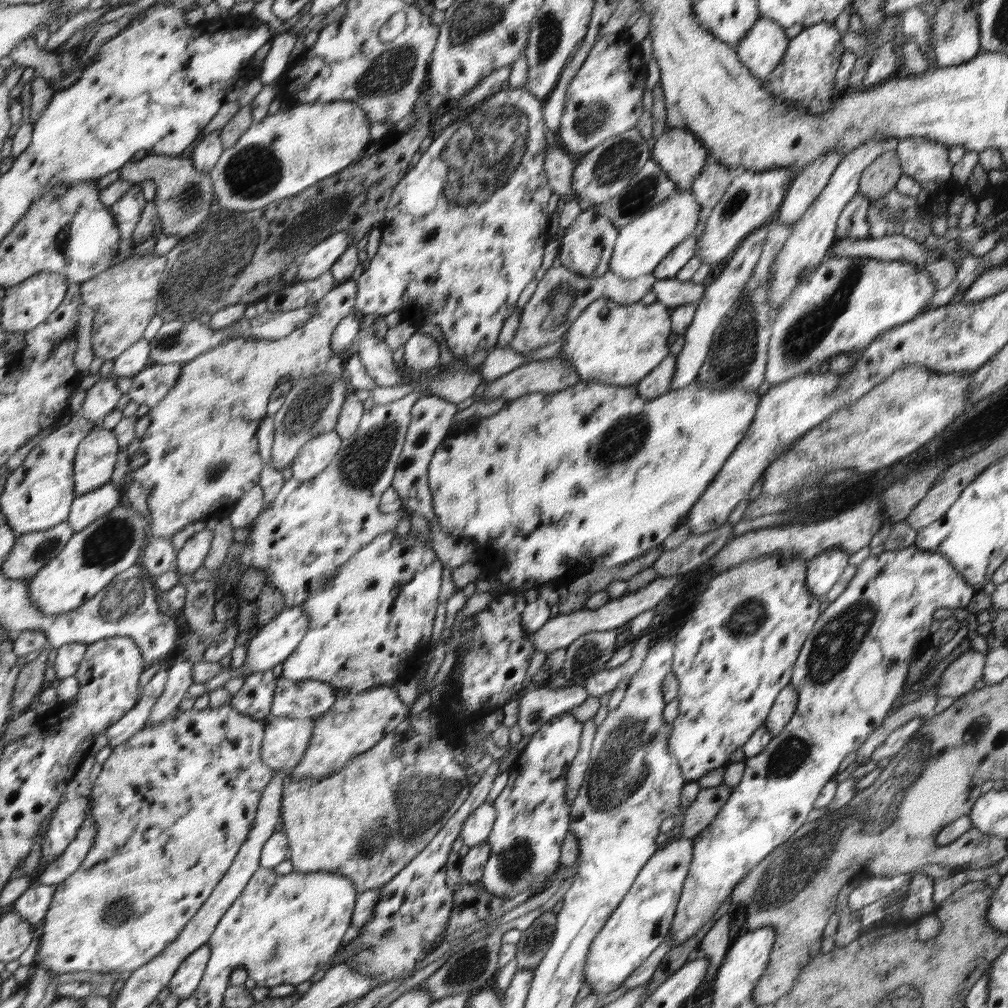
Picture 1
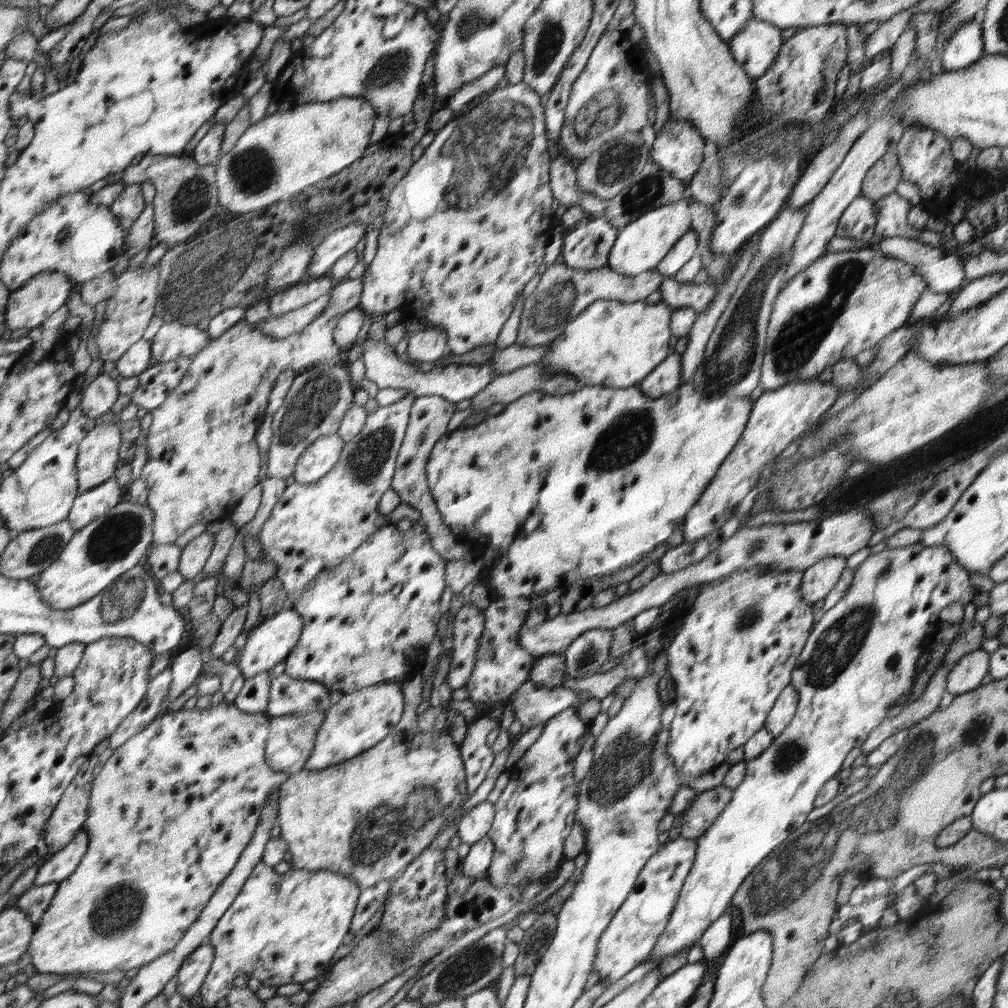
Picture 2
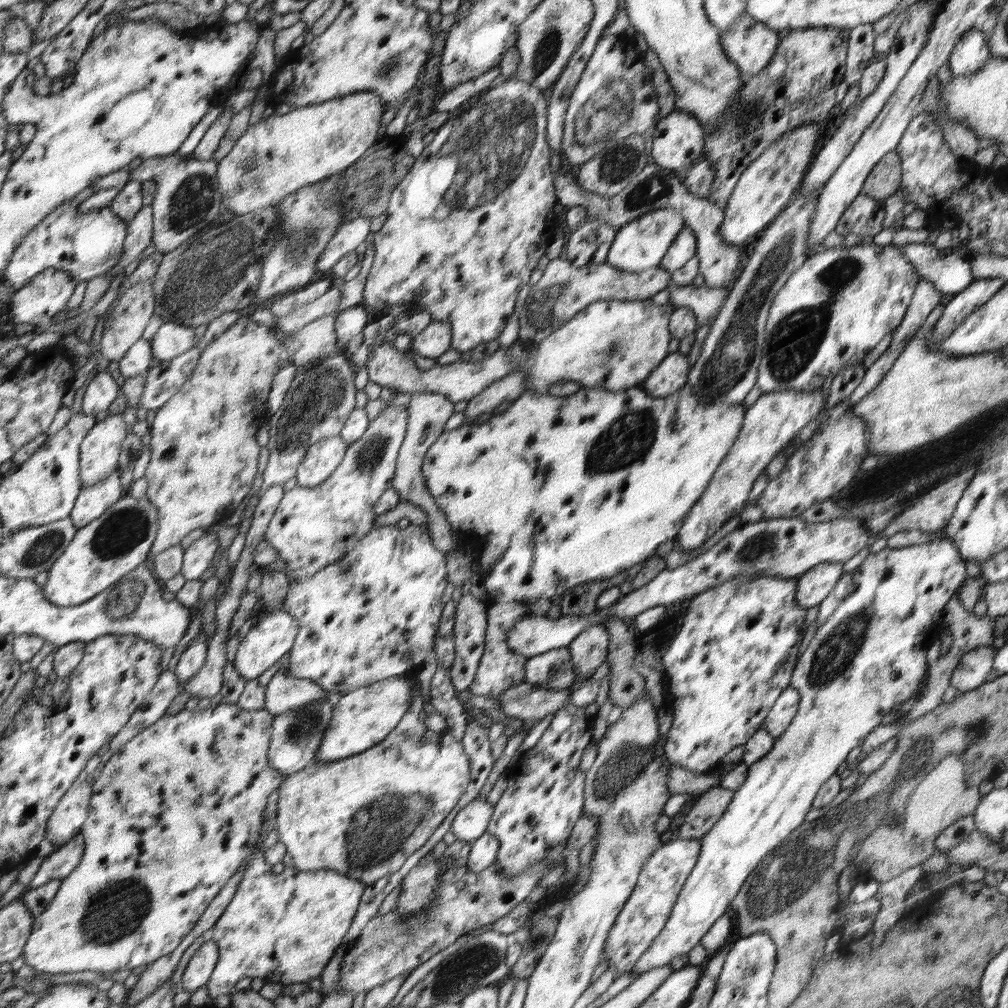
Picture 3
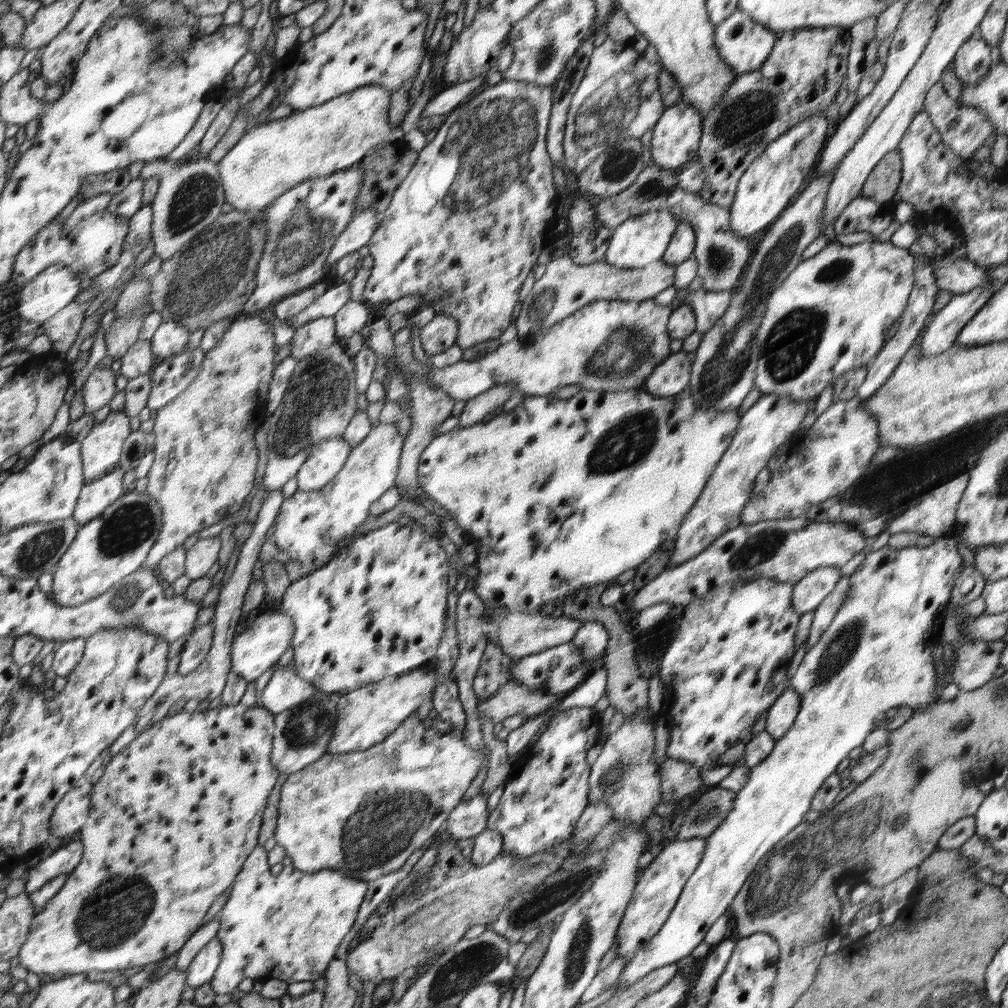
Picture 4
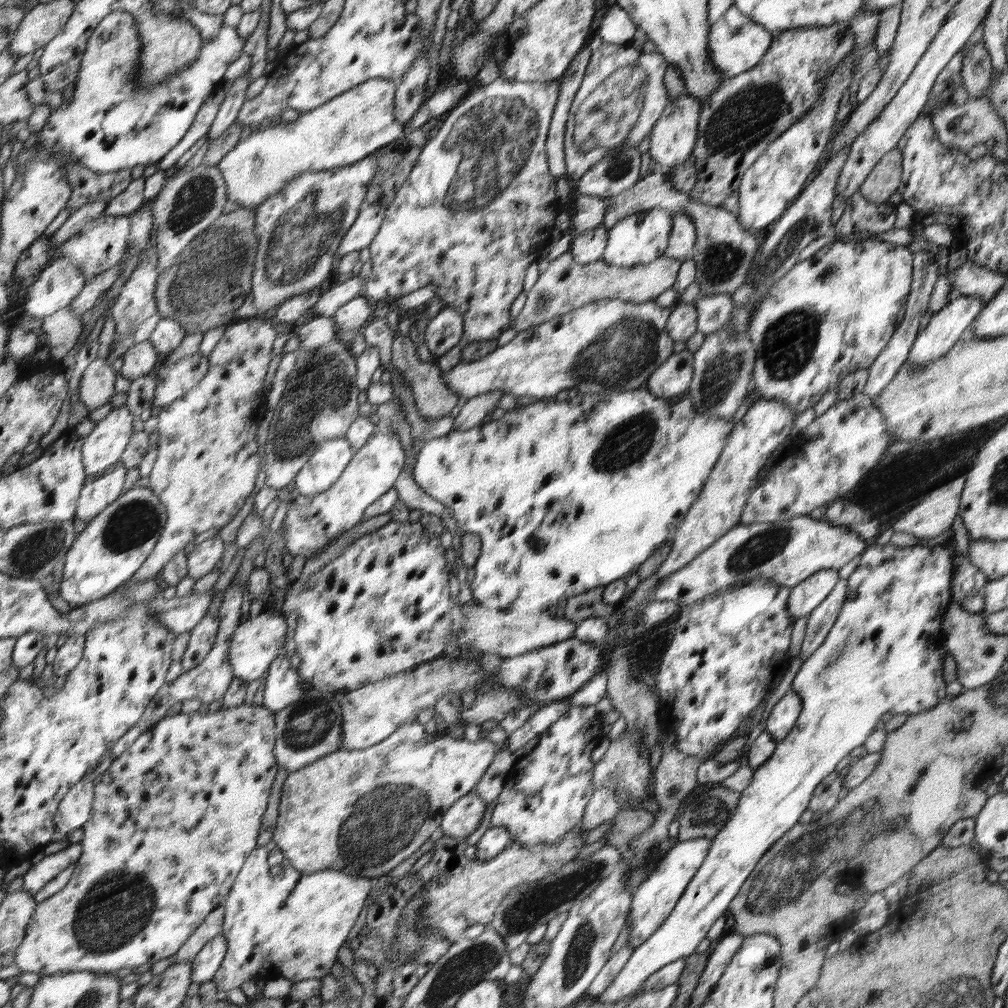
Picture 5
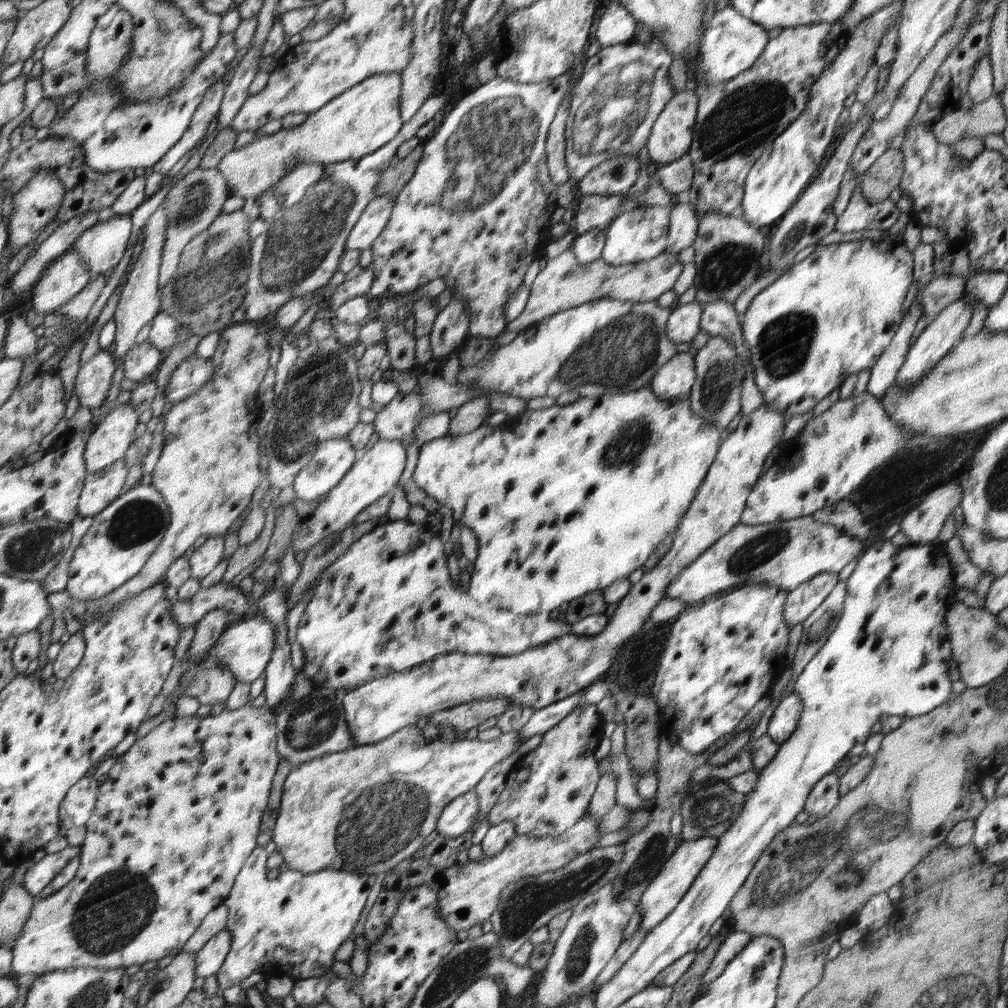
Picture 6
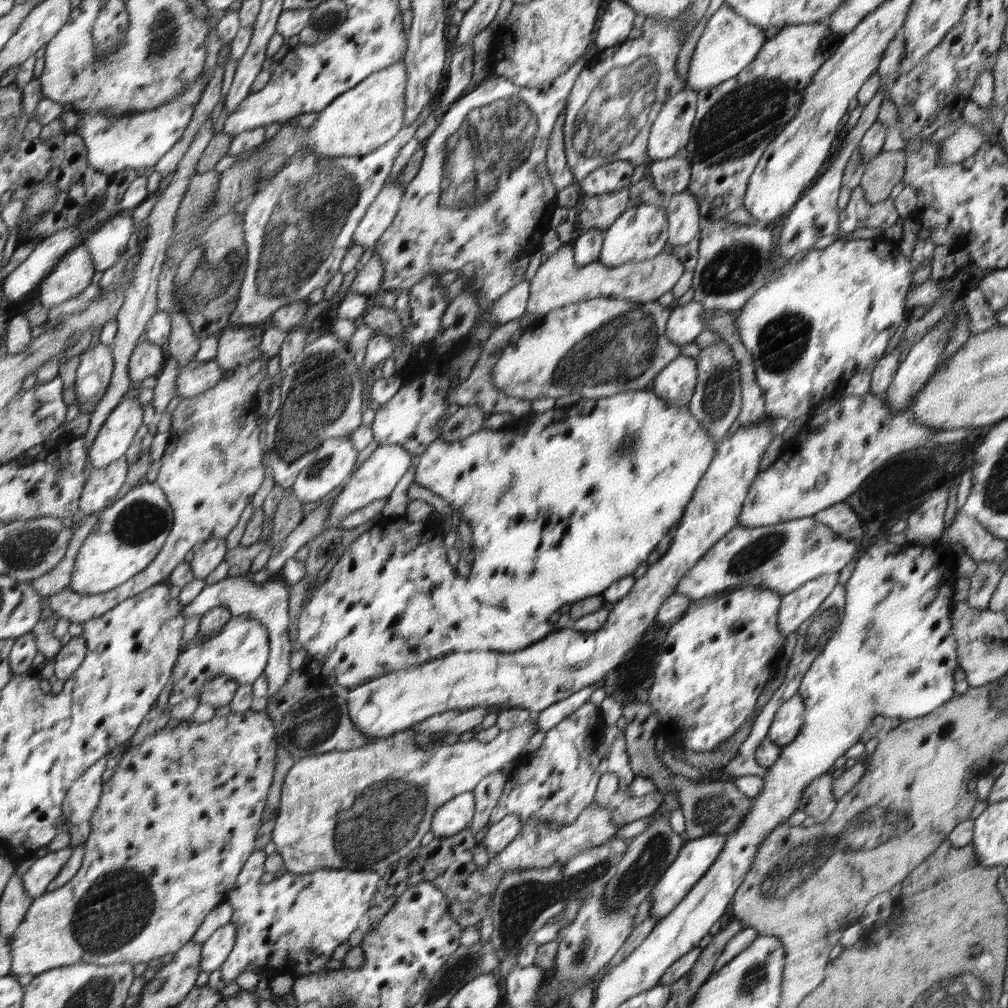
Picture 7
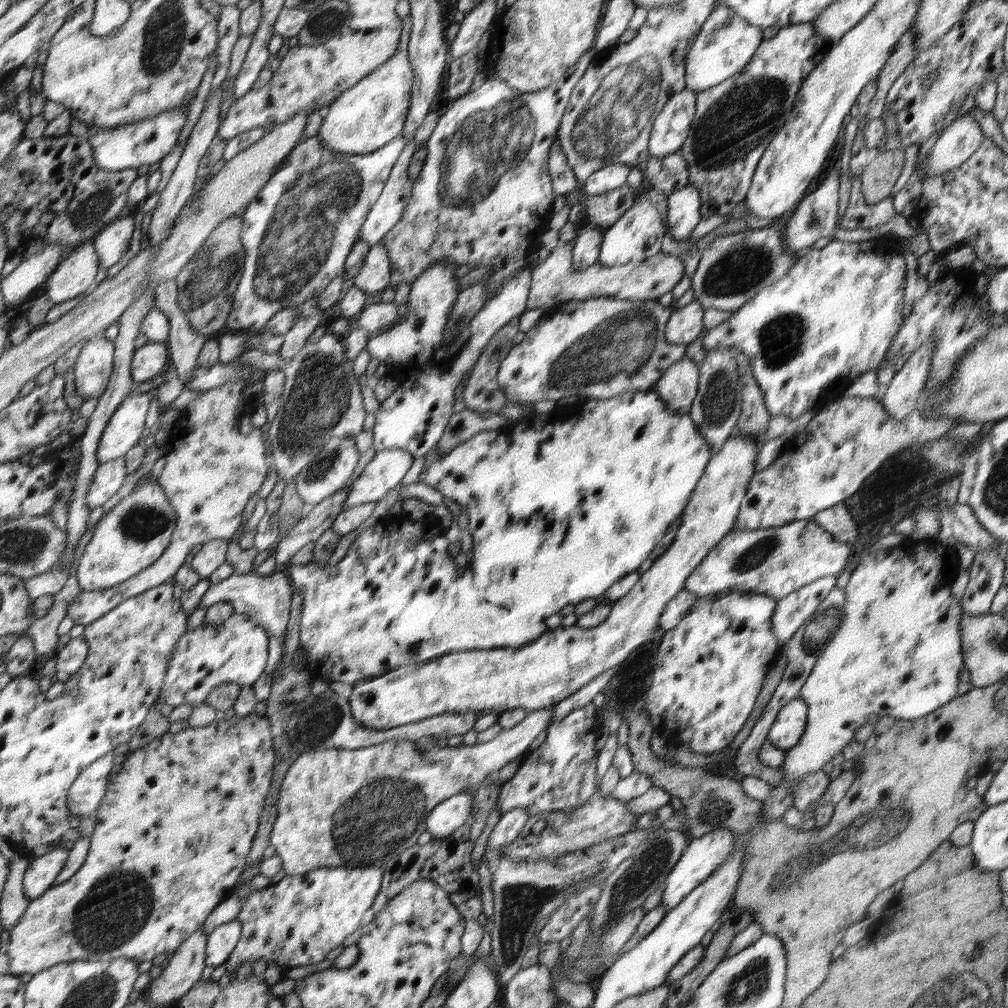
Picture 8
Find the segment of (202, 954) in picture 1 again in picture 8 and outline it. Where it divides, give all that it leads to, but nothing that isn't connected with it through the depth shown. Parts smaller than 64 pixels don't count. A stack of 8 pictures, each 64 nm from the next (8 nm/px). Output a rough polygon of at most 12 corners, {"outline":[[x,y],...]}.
{"outline":[[240,919],[215,930],[208,965],[228,963],[242,936]]}

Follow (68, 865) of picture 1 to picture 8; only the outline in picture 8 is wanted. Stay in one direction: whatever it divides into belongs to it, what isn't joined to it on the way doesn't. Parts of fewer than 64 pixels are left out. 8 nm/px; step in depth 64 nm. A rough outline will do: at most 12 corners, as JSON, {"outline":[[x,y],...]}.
{"outline":[[72,849],[36,857],[25,876],[32,901],[56,885]]}

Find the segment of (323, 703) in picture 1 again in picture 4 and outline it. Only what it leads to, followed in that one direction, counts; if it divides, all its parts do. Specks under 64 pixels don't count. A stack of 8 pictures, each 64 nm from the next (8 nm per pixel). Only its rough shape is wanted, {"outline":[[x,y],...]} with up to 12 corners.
{"outline":[[292,666],[274,670],[262,707],[278,715],[309,699],[316,688]]}

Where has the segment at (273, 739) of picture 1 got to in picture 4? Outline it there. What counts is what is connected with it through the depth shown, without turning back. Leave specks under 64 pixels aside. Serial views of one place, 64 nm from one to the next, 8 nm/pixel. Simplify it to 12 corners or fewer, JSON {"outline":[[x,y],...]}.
{"outline":[[316,689],[275,716],[271,760],[280,773],[326,755],[342,693]]}

